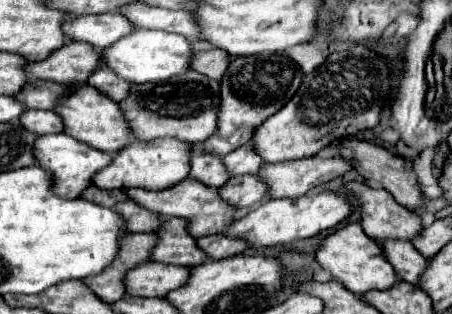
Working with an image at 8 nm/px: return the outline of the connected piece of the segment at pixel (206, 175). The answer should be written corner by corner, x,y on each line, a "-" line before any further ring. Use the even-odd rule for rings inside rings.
192,154
190,158
190,176
192,180
202,180
210,188
220,188
230,176
222,164
222,158
214,154

